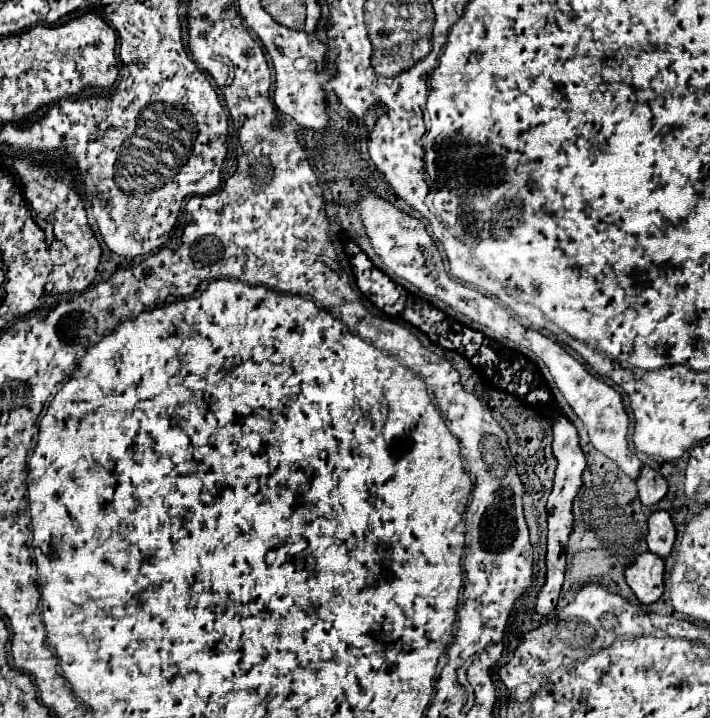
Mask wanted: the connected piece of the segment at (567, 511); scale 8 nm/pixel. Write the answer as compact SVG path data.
M552 415L552 431L554 431L554 441L552 441L552 449L554 449L554 457L558 461L556 467L556 475L554 475L554 487L552 493L548 497L548 553L546 553L546 585L542 587L542 591L538 593L538 601L536 601L536 611L546 617L548 613L554 611L558 597L560 597L560 589L564 583L564 571L566 571L566 547L568 547L568 537L572 533L574 527L574 515L572 515L572 503L582 487L582 473L586 469L586 457L582 453L582 447L578 443L578 431L576 427L560 415Z

